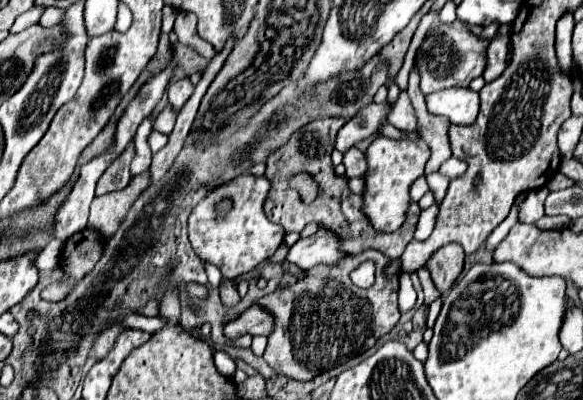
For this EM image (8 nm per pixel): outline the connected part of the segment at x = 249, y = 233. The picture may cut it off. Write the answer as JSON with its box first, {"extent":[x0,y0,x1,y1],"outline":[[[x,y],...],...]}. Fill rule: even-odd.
{"extent":[189,174,283,278],"outline":[[[241,174],[233,178],[231,182],[215,188],[207,194],[191,212],[189,216],[189,242],[199,256],[201,262],[215,264],[223,278],[235,278],[243,272],[249,272],[259,262],[269,258],[273,254],[283,238],[283,226],[271,222],[265,216],[265,200],[269,196],[271,182],[265,176],[253,176],[253,174]],[[223,196],[233,198],[233,210],[227,214],[215,212],[215,202]]]}

